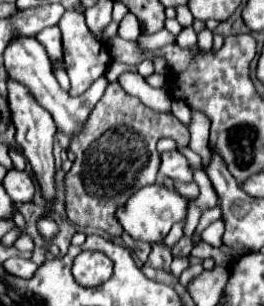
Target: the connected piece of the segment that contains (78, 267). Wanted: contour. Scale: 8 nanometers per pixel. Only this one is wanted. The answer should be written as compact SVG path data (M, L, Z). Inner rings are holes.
M83 250L73 262L73 276L83 286L99 286L113 273L113 262L102 252Z

